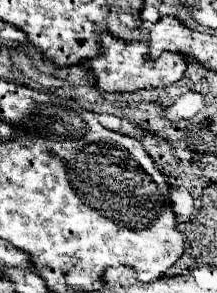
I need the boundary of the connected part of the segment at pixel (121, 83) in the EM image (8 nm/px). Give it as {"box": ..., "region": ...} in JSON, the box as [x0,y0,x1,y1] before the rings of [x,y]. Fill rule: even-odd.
{"box":[85,33,185,93],"region":[[[103,33],[101,37],[101,53],[99,57],[85,63],[85,67],[93,73],[97,87],[109,93],[133,93],[137,89],[149,89],[149,87],[167,87],[171,83],[177,83],[185,73],[185,59],[177,57],[177,53],[163,53],[157,61],[149,61],[145,57],[147,45],[139,41],[125,43],[121,39],[111,37],[109,33]]]}

